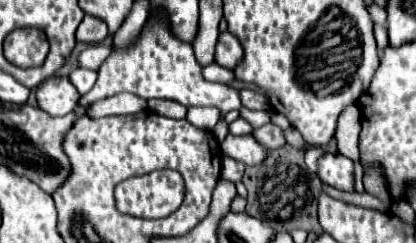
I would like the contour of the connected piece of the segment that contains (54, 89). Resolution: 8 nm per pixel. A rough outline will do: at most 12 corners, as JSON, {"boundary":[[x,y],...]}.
{"boundary":[[68,77],[38,87],[38,105],[62,117],[78,107],[80,93]]}

